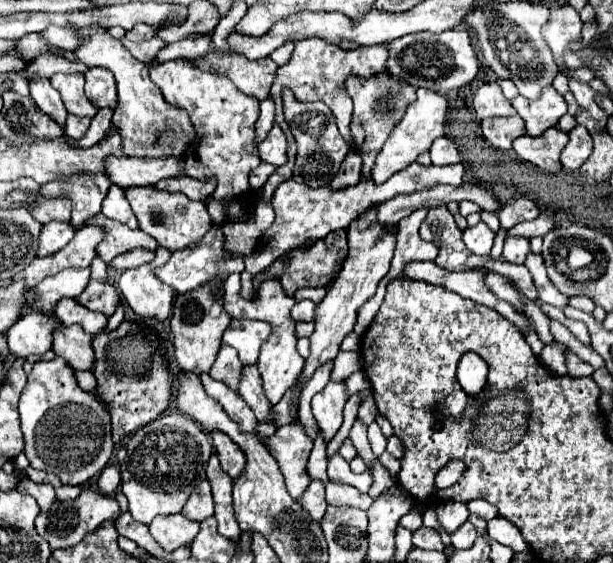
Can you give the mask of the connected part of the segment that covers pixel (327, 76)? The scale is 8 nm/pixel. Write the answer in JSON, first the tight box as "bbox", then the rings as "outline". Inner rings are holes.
{"bbox":[272,37,388,145],"outline":[[[312,37],[306,41],[298,41],[296,49],[292,53],[292,59],[278,67],[276,79],[272,83],[272,99],[276,103],[276,123],[282,127],[286,139],[288,139],[288,131],[286,131],[286,121],[284,121],[284,113],[282,113],[282,87],[290,87],[296,95],[298,101],[324,101],[338,123],[340,135],[344,137],[344,141],[348,145],[352,145],[350,141],[350,117],[352,117],[352,101],[344,91],[344,81],[348,77],[372,77],[380,71],[386,69],[386,59],[388,59],[388,49],[386,45],[370,45],[370,47],[358,47],[354,51],[344,51],[336,45],[328,45],[326,41]]]}

